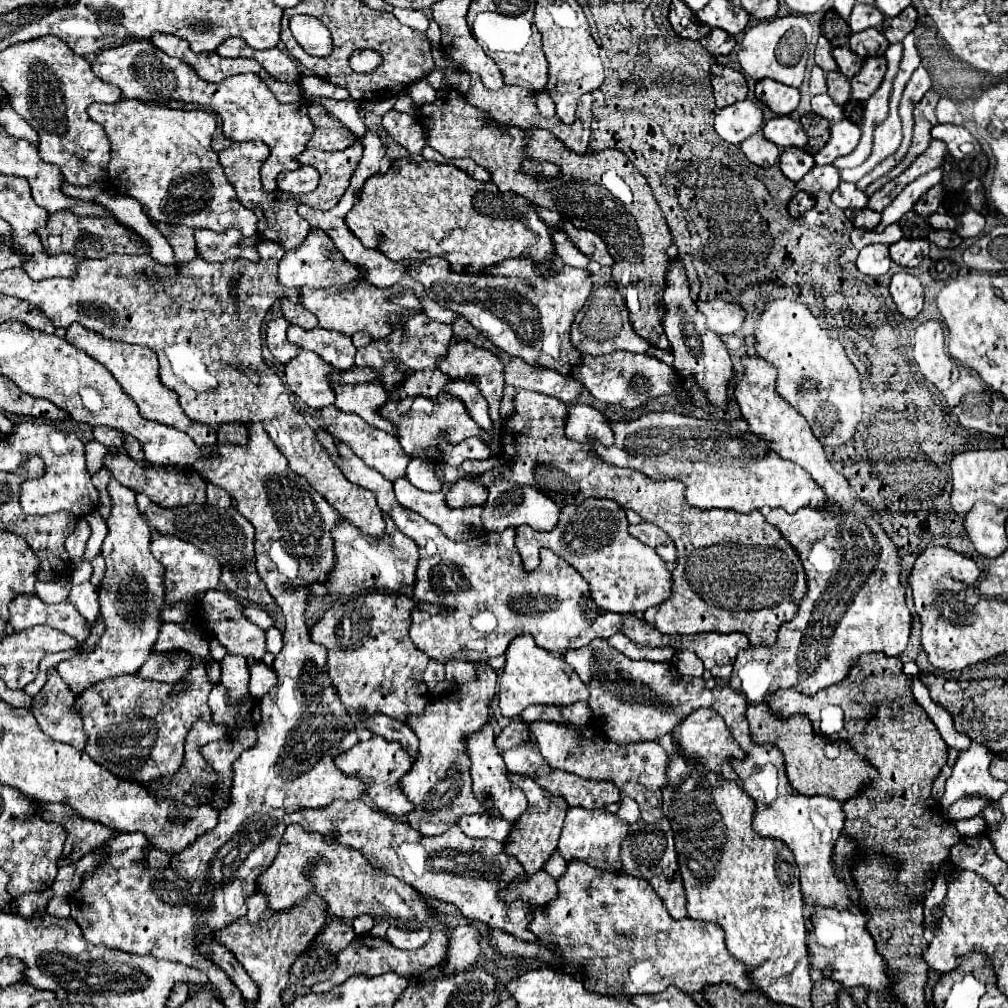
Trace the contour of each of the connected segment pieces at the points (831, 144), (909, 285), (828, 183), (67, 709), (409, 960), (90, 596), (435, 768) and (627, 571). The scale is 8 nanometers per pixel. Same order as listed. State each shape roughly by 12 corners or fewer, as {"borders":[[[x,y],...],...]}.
{"borders":[[[841,120],[831,126],[829,142],[813,158],[833,164],[851,154],[861,130]],[[905,272],[891,278],[889,292],[905,318],[923,310],[923,286]],[[813,166],[811,174],[831,194],[841,182],[835,166]],[[51,668],[31,712],[45,734],[85,750],[77,694]],[[447,930],[415,952],[387,940],[359,936],[337,954],[337,968],[313,992],[327,992],[347,978],[395,972],[421,976],[447,956]],[[77,584],[71,588],[71,602],[89,622],[99,614],[97,586]],[[479,664],[409,718],[419,758],[399,786],[405,824],[443,834],[487,810],[465,738],[487,722],[497,672]],[[613,500],[561,510],[551,532],[519,526],[525,570],[545,546],[607,612],[641,616],[671,572],[627,532]]]}

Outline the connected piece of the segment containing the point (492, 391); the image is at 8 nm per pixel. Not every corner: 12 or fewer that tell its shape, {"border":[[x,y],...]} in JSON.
{"border":[[453,338],[439,370],[473,382],[499,418],[505,382],[495,354]]}

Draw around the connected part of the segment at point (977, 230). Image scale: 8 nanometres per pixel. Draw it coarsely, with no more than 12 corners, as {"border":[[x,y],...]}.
{"border":[[971,210],[961,216],[955,232],[961,238],[981,234],[985,218]]}

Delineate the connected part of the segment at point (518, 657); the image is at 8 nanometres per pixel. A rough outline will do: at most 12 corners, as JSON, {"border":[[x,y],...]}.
{"border":[[529,634],[511,640],[503,716],[531,704],[587,702],[587,686]]}

